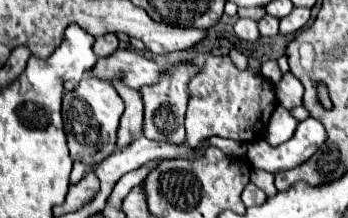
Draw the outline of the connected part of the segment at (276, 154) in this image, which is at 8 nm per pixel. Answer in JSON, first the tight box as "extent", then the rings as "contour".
{"extent":[247,117,325,173],"contour":[[[309,117],[297,125],[297,131],[289,141],[277,147],[265,143],[265,139],[247,143],[247,157],[253,167],[277,173],[301,165],[305,159],[319,151],[325,139],[325,127],[317,119]]]}

